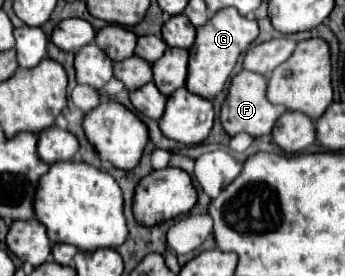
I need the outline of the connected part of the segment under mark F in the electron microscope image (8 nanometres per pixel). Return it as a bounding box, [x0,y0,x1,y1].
[221,70,285,138]

